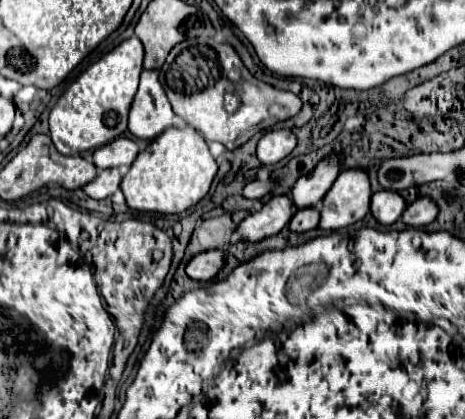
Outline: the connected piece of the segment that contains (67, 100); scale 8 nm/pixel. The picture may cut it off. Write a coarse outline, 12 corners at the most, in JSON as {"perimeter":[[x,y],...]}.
{"perimeter":[[125,39],[59,97],[59,153],[127,131],[143,45]]}

